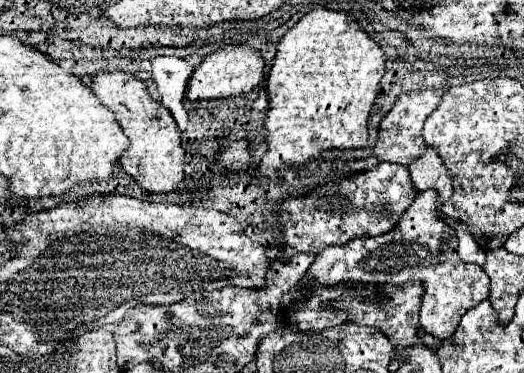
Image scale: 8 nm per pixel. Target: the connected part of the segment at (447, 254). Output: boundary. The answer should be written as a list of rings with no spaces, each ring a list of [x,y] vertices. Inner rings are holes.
[[[421,191],[411,207],[403,213],[397,227],[377,237],[359,237],[345,245],[333,245],[323,249],[305,279],[307,283],[339,285],[339,283],[393,283],[421,281],[425,287],[421,305],[421,329],[441,341],[449,339],[461,317],[477,303],[489,297],[489,277],[483,267],[463,263],[457,255],[455,231],[437,215],[437,191]]]

